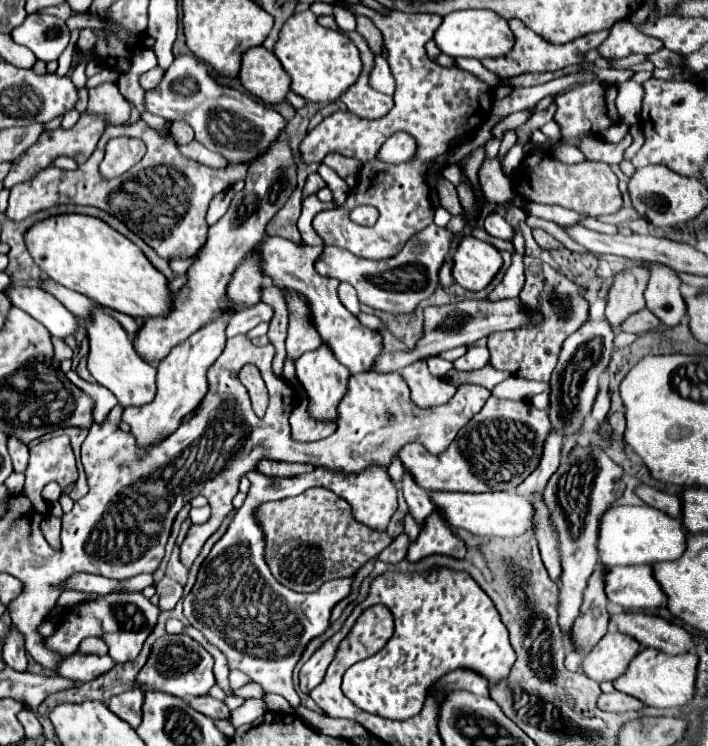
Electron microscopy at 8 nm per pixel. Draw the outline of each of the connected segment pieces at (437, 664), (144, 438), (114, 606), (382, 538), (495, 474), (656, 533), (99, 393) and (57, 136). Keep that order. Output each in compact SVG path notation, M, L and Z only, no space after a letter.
M431 570L426 575L385 573L377 577L371 583L369 597L353 609L338 633L325 641L301 667L299 689L309 693L323 681L325 669L333 661L339 642L350 632L357 617L377 603L393 613L395 633L379 653L355 663L343 675L343 693L359 709L387 719L409 719L421 711L433 681L457 667L481 673L491 685L505 679L513 667L515 653L493 601L467 573L440 570Z
M231 311L217 313L215 321L195 331L189 339L177 345L173 353L165 357L165 361L161 361L161 365L157 367L157 397L153 399L153 403L143 405L141 409L129 407L123 411L121 419L131 427L131 435L135 437L139 449L147 451L149 447L159 445L163 439L167 439L171 433L177 431L177 427L189 413L195 411L195 407L199 405L207 389L205 373L211 367L211 363L221 355L221 349L225 347L225 341L227 341L225 325L229 317L231 317Z
M109 593L97 597L91 603L67 609L61 623L57 625L55 635L45 641L49 649L61 655L71 655L73 651L77 651L79 643L85 637L103 637L103 641L109 645L109 655L117 663L127 663L127 661L135 661L137 655L141 653L145 639L151 635L151 631L157 625L159 613L161 609L155 607L149 599L145 599L141 593L123 593L123 595Z
M309 489L297 497L281 499L261 505L255 513L259 525L263 525L267 547L265 561L273 577L297 593L313 593L325 581L351 577L369 559L375 559L385 547L393 543L387 533L365 529L349 517L349 505L341 501L329 489Z
M491 395L485 407L457 433L443 453L433 455L423 445L409 443L401 449L399 457L415 483L427 491L507 491L515 489L535 471L549 431L547 411L537 409L529 401L509 401Z
M613 505L599 521L597 549L603 565L653 565L657 561L675 561L687 547L687 535L681 521L665 517L649 505Z
M69 371L67 377L69 377L77 387L81 387L81 389L93 399L93 403L95 403L95 405L93 405L93 421L101 425L101 423L107 419L109 411L117 405L117 399L113 397L113 393L109 393L109 389L105 389L105 387L101 387L101 385L83 381L75 371Z
M83 111L81 117L79 117L79 121L75 123L75 127L71 127L71 129L61 129L61 127L59 127L59 129L55 129L55 131L45 131L45 133L41 133L41 137L37 139L37 143L35 143L33 147L29 147L27 153L23 153L23 155L13 163L9 175L7 175L5 181L3 181L3 187L5 187L5 189L11 189L11 187L17 185L17 183L23 183L23 181L33 179L41 169L47 169L47 167L49 167L57 157L61 157L61 155L75 159L79 165L85 163L85 161L89 159L89 155L95 151L97 139L103 135L105 127L107 127L105 117L95 115L95 113L85 113L85 111Z

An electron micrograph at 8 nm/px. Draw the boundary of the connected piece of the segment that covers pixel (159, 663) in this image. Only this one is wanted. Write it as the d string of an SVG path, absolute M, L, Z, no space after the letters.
M165 635L155 641L151 657L141 669L137 681L139 685L151 685L163 693L169 693L181 699L201 697L201 695L207 695L209 689L215 685L213 657L189 635Z

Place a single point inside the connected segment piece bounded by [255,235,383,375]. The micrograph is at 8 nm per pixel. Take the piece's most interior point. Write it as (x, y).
(291, 267)

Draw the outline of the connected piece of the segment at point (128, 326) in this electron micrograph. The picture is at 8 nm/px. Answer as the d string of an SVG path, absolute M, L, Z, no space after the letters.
M107 311L109 315L115 315L117 321L121 321L121 327L129 333L129 337L133 337L133 333L137 331L137 325L141 325L141 319L135 319L135 317L129 317L129 315L123 315L123 313L113 313L113 311Z

